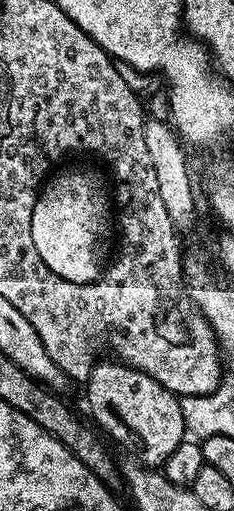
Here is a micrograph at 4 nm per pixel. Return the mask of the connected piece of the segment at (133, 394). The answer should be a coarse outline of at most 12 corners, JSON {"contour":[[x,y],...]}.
{"contour":[[118,359],[85,382],[94,424],[162,467],[188,436],[182,400]]}

